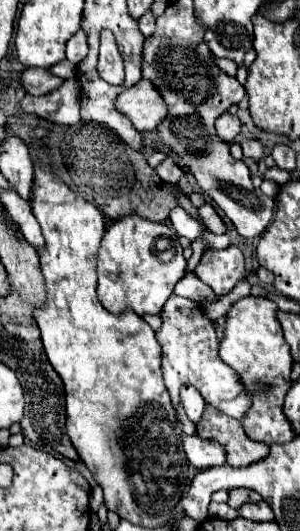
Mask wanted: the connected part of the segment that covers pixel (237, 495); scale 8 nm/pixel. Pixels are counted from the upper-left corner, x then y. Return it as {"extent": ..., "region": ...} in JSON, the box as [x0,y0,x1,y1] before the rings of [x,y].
{"extent":[227,489,261,509],"region":[[[229,489],[229,501],[227,503],[233,509],[239,509],[245,503],[257,503],[257,501],[261,501],[261,495],[257,495],[251,489]]]}

